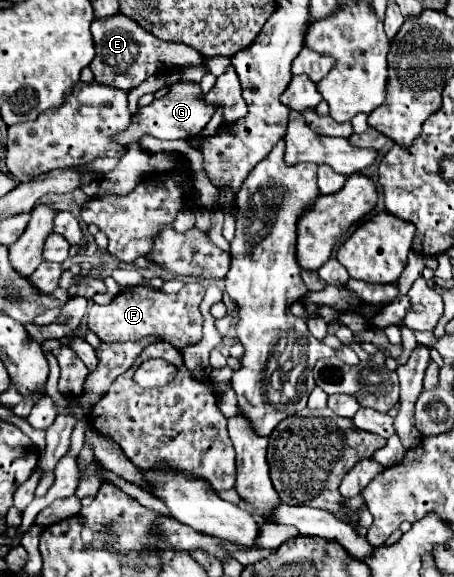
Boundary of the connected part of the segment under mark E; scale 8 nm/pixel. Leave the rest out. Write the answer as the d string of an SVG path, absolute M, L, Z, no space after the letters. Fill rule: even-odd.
M108 16L104 20L96 18L92 22L92 36L96 46L96 56L90 64L94 72L94 80L100 84L110 84L114 88L132 90L142 84L148 74L168 74L172 70L182 70L186 66L202 64L200 52L196 48L188 48L186 44L176 42L162 42L156 36L150 36L146 28L140 28L136 20L128 20L128 16Z

